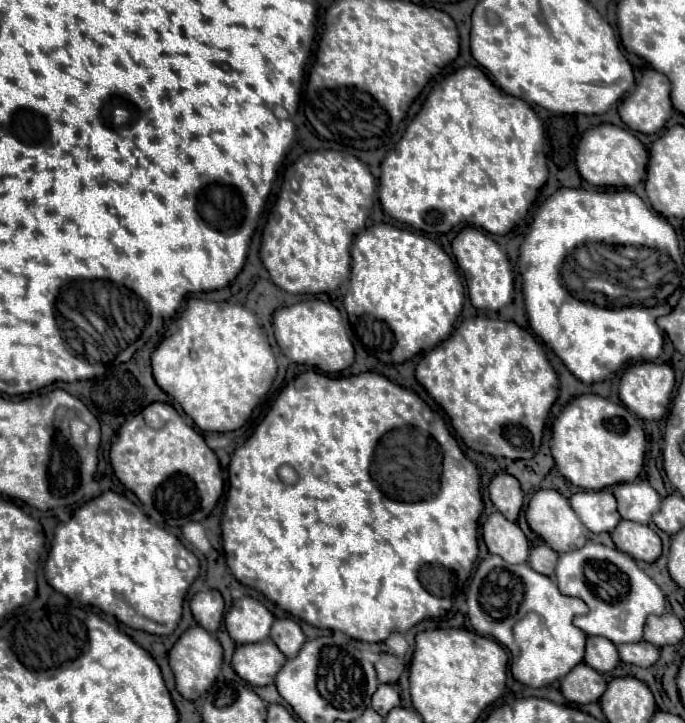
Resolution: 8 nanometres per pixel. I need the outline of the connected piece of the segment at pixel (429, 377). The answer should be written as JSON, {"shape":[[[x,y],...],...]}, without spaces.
{"shape":[[[486,316],[465,318],[448,340],[427,351],[416,366],[416,380],[450,416],[454,430],[470,450],[510,460],[530,460],[538,452],[546,418],[558,394],[558,376],[536,338],[516,322]]]}

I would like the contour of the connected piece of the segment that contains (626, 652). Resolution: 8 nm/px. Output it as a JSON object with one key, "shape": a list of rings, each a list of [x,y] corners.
{"shape":[[[634,642],[634,644],[622,644],[618,646],[620,660],[626,664],[634,664],[640,668],[648,668],[658,660],[660,650],[648,642]]]}

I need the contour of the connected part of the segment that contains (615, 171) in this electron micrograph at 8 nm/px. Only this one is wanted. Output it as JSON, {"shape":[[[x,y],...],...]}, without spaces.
{"shape":[[[600,124],[584,132],[576,150],[576,168],[580,176],[592,186],[632,188],[646,178],[648,152],[642,142],[630,132],[614,124]]]}

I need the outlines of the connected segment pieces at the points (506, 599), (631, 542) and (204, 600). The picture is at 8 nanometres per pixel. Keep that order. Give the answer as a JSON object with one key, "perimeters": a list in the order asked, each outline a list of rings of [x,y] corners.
{"perimeters":[[[[488,556],[482,560],[476,568],[476,574],[472,576],[466,592],[466,604],[468,604],[468,620],[480,636],[490,636],[502,646],[506,646],[512,654],[512,676],[532,688],[548,686],[562,676],[566,676],[576,664],[584,658],[584,644],[586,634],[572,624],[572,618],[578,614],[586,614],[588,606],[580,598],[562,596],[558,586],[538,572],[534,572],[528,564],[508,564],[500,556]]],[[[622,520],[612,532],[612,540],[618,550],[630,554],[634,560],[654,562],[662,554],[660,536],[646,524]]],[[[218,590],[198,592],[190,600],[190,612],[202,628],[208,628],[208,632],[214,634],[222,622],[222,616],[224,616],[224,600]]]]}

